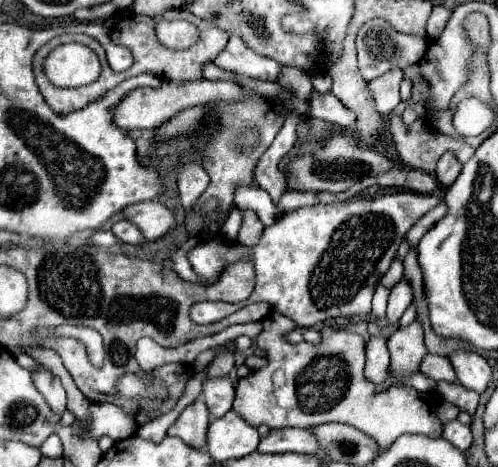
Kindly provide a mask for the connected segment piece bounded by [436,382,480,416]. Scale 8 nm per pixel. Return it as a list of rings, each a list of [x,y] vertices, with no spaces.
[[[438,382],[436,392],[450,404],[458,406],[460,410],[466,410],[470,416],[474,416],[478,402],[480,402],[480,394],[472,392],[468,388],[464,388],[458,382]]]

